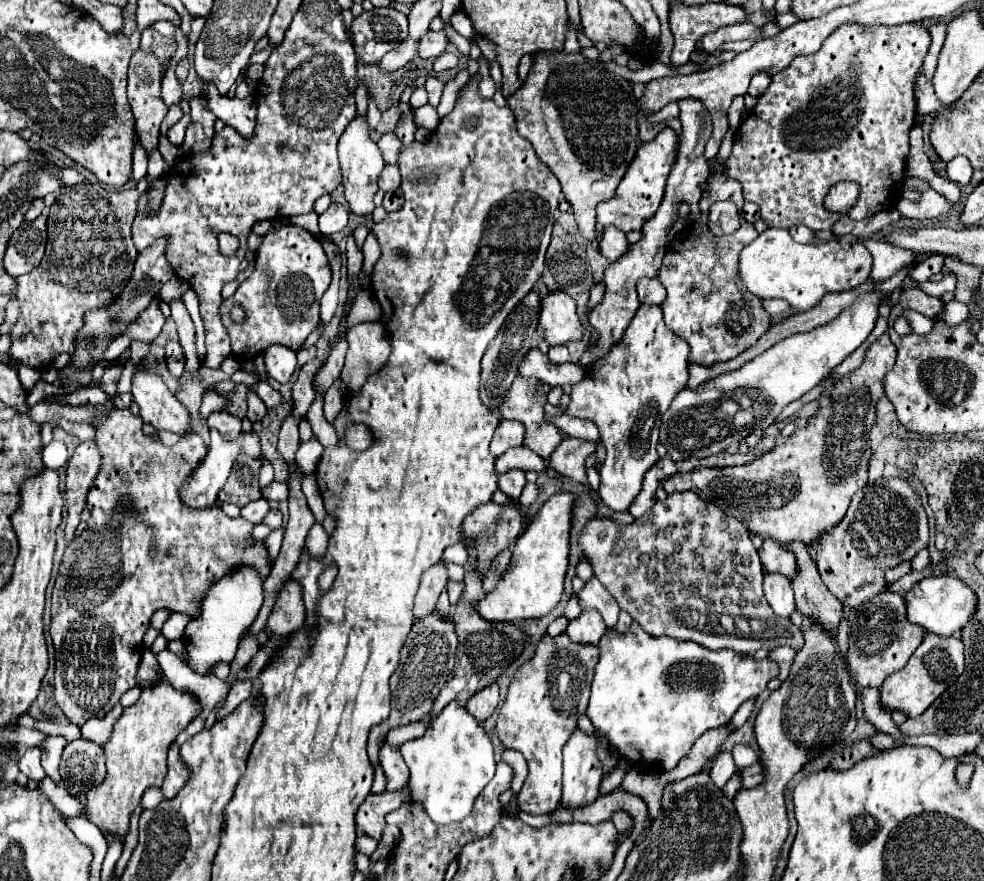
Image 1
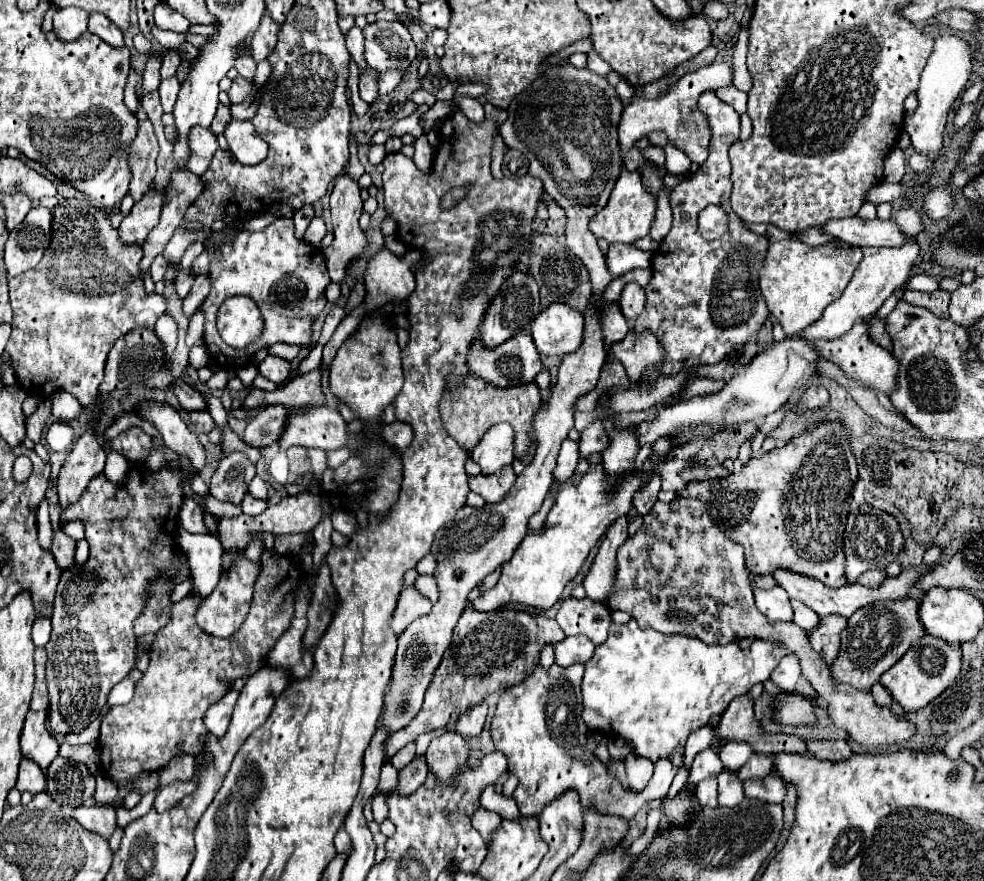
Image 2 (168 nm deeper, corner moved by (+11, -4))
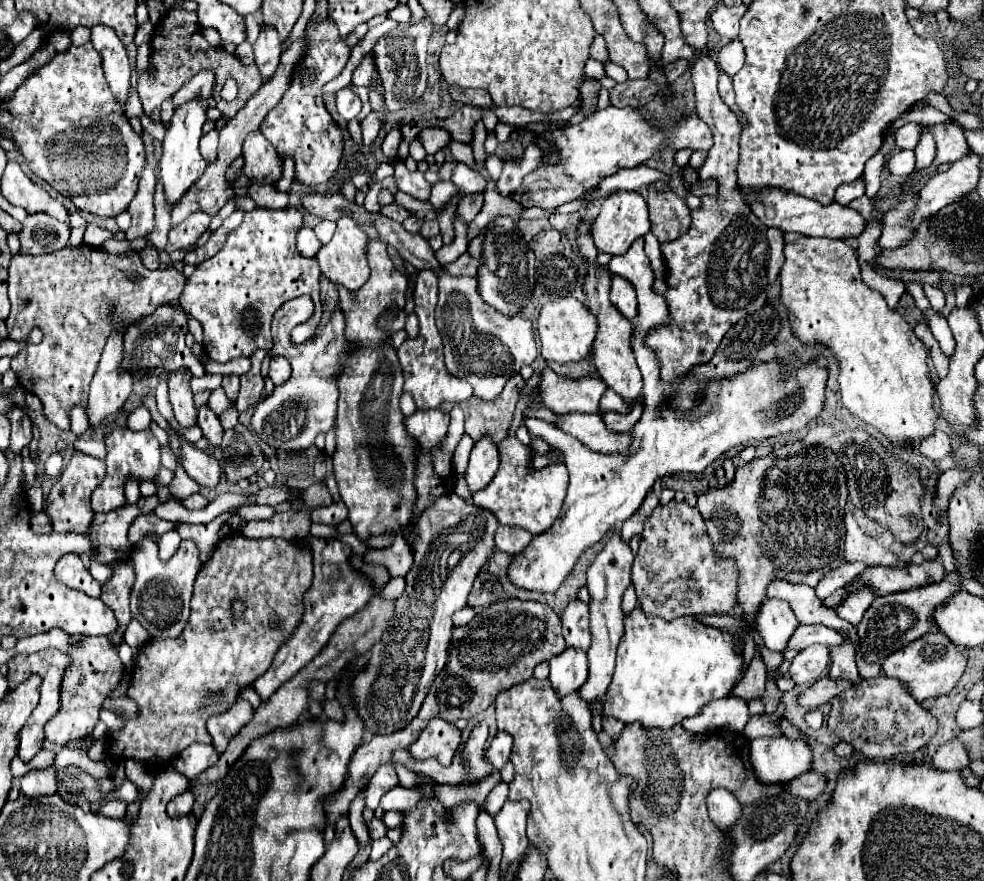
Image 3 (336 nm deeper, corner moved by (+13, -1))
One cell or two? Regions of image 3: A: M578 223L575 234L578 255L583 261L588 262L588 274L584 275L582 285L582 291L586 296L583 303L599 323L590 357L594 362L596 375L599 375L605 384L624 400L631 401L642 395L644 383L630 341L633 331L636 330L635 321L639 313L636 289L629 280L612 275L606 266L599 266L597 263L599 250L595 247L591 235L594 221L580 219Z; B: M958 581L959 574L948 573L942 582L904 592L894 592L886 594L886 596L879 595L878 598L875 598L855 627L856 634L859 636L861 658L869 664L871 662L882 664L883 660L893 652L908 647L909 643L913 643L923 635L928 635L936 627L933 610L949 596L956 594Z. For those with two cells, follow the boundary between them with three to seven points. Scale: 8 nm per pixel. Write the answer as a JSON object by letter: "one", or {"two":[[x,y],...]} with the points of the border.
{"A":{"two":[[612,275],[609,290],[610,301],[627,319],[634,322]]},"B":"one"}

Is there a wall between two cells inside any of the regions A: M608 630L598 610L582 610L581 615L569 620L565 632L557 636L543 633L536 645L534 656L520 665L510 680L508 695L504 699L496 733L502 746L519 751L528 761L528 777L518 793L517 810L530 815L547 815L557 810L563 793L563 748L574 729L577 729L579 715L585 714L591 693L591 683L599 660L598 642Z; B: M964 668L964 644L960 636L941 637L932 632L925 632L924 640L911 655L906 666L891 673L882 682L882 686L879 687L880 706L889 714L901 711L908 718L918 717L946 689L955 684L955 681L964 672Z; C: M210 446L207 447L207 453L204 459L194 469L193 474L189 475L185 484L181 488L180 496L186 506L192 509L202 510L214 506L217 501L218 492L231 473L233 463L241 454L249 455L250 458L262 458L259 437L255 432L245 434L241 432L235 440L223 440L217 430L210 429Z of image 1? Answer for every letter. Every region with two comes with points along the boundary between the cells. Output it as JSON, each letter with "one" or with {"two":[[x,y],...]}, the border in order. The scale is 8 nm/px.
{"A":{"two":[[564,632],[572,641],[596,644]]},"B":"one","C":"one"}

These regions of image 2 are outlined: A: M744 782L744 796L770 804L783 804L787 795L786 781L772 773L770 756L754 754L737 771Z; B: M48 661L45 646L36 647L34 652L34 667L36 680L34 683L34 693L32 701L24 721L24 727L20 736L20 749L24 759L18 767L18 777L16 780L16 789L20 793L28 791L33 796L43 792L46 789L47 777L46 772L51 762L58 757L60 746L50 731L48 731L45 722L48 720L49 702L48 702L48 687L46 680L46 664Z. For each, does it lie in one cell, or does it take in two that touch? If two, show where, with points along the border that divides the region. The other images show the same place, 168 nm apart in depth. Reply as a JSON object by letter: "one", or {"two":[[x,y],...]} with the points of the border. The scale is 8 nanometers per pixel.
{"A":{"two":[[771,772],[762,778],[753,778],[744,782]]},"B":{"two":[[24,758],[30,758],[45,772]]}}

